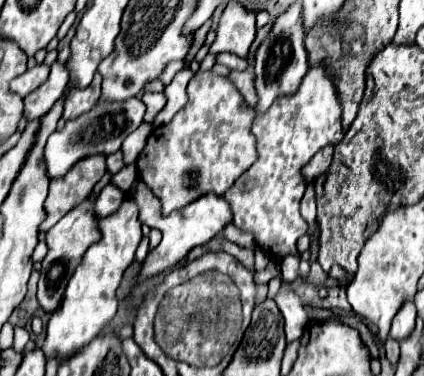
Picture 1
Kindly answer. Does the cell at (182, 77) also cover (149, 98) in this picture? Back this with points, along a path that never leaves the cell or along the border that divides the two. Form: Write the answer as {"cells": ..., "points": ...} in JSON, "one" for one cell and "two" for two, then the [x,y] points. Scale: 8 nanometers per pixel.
{"cells":"two","points":[[153,124],[155,118],[158,116],[158,113],[166,106],[167,97],[166,95],[164,95],[164,92]]}

